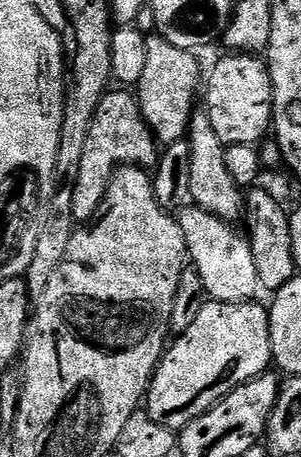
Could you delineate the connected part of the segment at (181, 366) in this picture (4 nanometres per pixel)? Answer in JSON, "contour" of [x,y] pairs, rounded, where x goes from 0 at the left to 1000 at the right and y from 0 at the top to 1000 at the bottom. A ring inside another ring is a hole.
{"contour":[[[691,659],[651,702],[555,757],[512,810],[512,832],[478,875],[478,897],[505,921],[581,947],[704,895],[771,851],[827,829],[887,818],[904,803],[897,683],[857,659],[718,663]]]}

